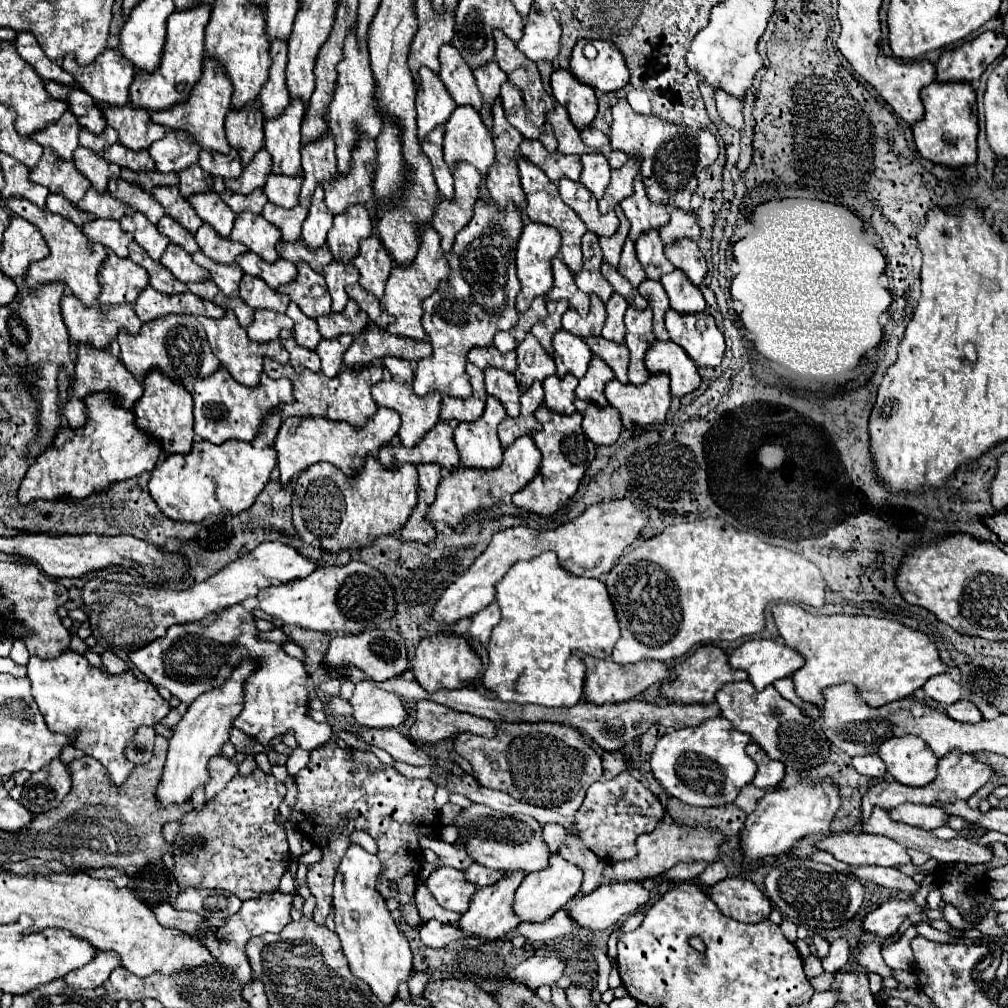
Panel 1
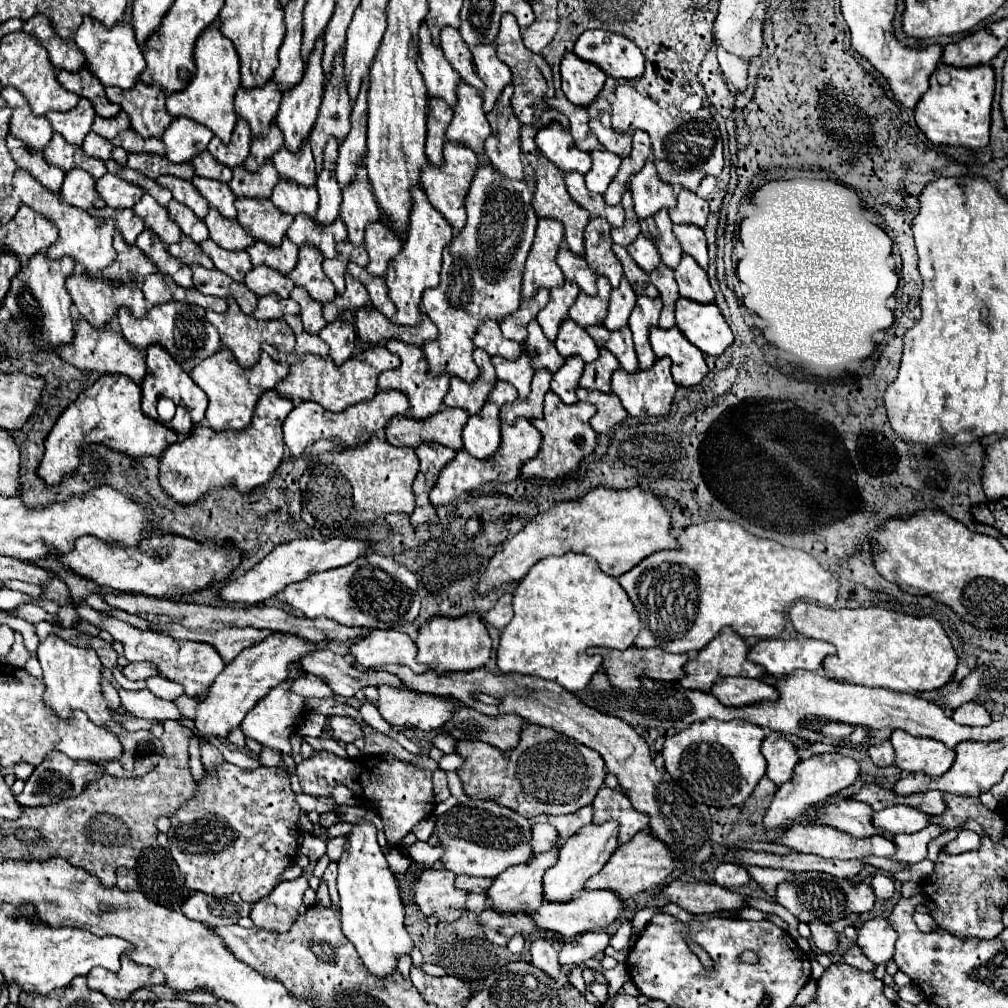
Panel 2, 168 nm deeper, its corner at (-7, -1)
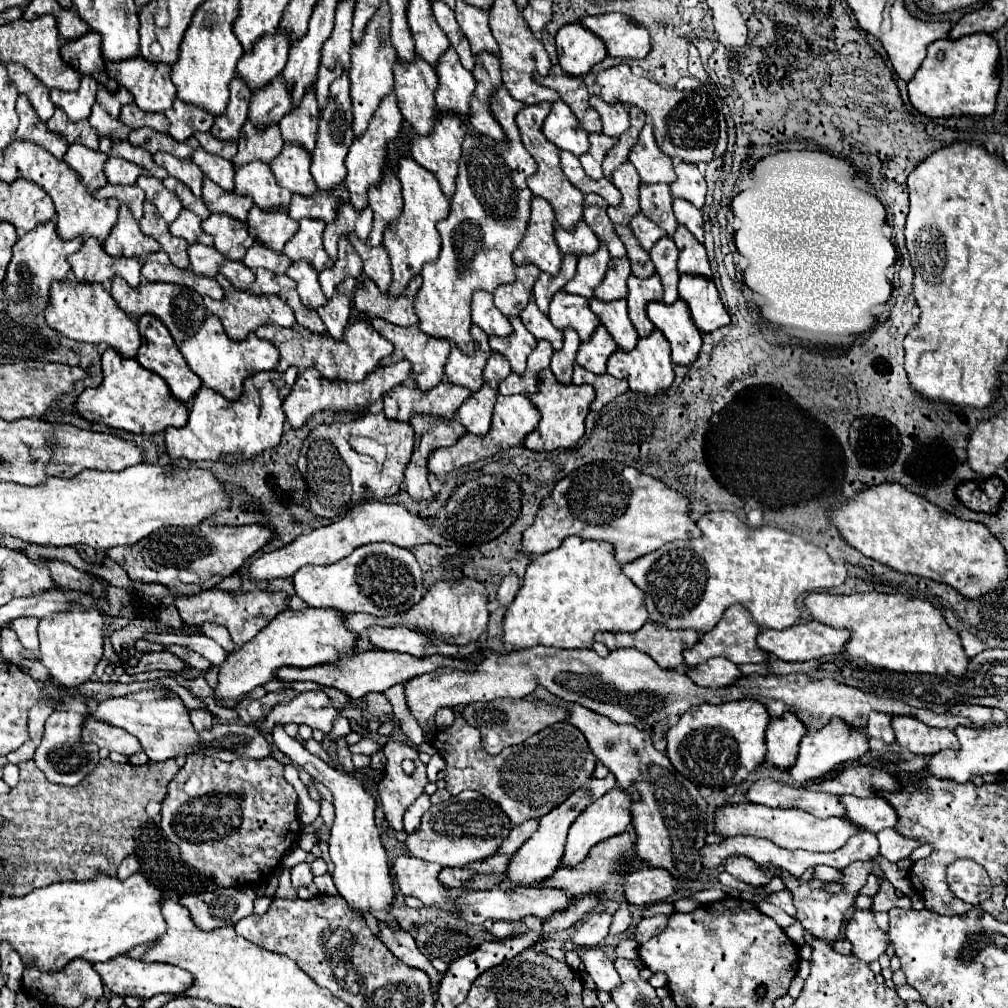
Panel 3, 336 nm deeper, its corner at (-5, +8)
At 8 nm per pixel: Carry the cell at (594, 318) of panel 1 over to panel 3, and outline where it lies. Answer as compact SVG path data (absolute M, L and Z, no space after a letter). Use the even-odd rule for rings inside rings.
M600 242L600 248L594 254L582 254L578 258L576 276L566 282L564 290L570 294L592 298L594 288L604 280L608 262L610 262L610 254L606 248L606 242Z

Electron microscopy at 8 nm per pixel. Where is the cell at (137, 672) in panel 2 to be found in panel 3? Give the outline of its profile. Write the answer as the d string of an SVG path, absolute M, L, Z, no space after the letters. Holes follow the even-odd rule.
M168 650L148 652L148 654L142 654L142 658L136 666L126 668L126 674L134 676L134 674L140 674L140 672L150 672L150 670L164 670L164 672L174 672L176 674L176 672L188 670L188 664Z

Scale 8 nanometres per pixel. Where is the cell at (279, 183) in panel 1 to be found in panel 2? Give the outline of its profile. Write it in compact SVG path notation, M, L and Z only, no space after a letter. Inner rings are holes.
M306 141L306 147L298 155L290 155L290 151L286 151L286 147L282 147L282 151L278 151L278 155L274 155L272 163L274 163L280 179L294 181L304 187L310 187L316 183L314 159L312 159L308 141Z

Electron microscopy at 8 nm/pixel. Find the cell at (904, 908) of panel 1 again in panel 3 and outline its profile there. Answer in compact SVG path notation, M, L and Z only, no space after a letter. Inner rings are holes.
M856 910L844 928L844 938L852 944L852 954L866 964L878 960L888 946L888 936L876 926L872 910Z

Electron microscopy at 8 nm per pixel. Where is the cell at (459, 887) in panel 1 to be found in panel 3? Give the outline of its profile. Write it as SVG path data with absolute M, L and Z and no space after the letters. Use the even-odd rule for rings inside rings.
M398 856L392 864L394 884L400 892L404 896L416 896L424 902L424 906L434 908L446 906L446 888L438 882L440 870L442 866L412 856Z

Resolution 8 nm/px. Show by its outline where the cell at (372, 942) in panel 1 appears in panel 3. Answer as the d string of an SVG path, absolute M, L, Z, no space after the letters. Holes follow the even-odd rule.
M276 726L272 732L272 740L280 752L284 752L292 764L298 764L304 768L312 778L322 782L332 792L332 804L334 804L334 824L332 824L332 836L330 836L330 858L336 866L332 878L340 892L340 896L354 908L368 912L372 910L388 910L394 900L394 882L390 876L390 866L386 858L386 850L380 842L380 832L374 824L374 810L376 810L376 798L366 788L362 778L356 778L352 774L340 772L336 768L330 768L324 760L318 756L312 756L300 742L290 738L282 726Z

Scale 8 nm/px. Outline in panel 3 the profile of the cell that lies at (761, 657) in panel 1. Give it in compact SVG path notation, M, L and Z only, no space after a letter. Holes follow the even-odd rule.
M816 620L806 622L806 624L794 624L786 630L762 630L758 634L758 644L760 648L764 648L766 652L774 654L776 658L784 660L784 662L806 662L812 658L820 658L826 654L838 654L844 650L846 642L850 640L852 632L850 630L842 630L842 628L832 628L826 624L820 624Z

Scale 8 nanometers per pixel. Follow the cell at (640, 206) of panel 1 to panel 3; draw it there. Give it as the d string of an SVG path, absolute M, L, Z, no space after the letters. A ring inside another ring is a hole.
M650 122L644 124L644 128L640 130L638 142L630 152L630 162L638 170L640 180L644 184L658 184L658 182L670 184L676 180L672 158L658 148L654 140L654 128Z

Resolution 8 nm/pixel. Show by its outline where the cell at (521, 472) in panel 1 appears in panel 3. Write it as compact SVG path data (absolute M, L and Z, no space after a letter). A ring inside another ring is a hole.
M498 394L498 402L494 406L490 432L486 436L464 434L454 446L432 450L430 456L428 456L428 470L434 472L434 474L444 476L444 474L452 472L454 468L460 468L460 466L466 466L466 464L490 458L490 456L498 454L502 450L508 450L508 448L512 448L516 444L522 444L524 436L528 432L532 432L532 428L536 428L538 420L540 420L540 412L536 410L536 406L530 402L528 396L524 396L524 394L516 394L516 396L502 396L502 394Z

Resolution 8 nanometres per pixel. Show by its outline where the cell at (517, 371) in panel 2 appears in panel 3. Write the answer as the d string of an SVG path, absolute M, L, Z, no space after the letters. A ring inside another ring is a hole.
M510 316L510 324L512 324L514 332L506 338L492 336L490 338L490 348L492 348L492 352L500 352L508 358L508 362L512 366L512 372L522 374L526 370L528 354L536 348L536 338L524 328L524 324L518 316Z

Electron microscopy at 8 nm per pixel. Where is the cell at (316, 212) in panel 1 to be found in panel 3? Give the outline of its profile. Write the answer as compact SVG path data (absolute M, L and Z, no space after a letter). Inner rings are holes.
M344 72L340 78L336 78L330 84L330 100L322 110L318 122L318 138L316 138L316 148L312 152L312 176L320 190L332 190L332 186L340 186L342 180L346 178L344 158L348 154L348 148L352 146L352 140L354 140L354 132L352 132L350 80L348 80L348 72Z

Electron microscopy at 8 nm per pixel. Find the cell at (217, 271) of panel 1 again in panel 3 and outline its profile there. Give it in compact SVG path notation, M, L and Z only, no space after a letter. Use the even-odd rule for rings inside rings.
M210 214L210 218L202 222L202 228L204 228L206 234L214 236L214 246L216 246L224 256L228 256L230 260L242 260L244 254L246 254L246 250L254 244L254 238L252 238L252 234L248 232L246 222L240 222L240 220L232 218L232 216L228 216L228 214Z

